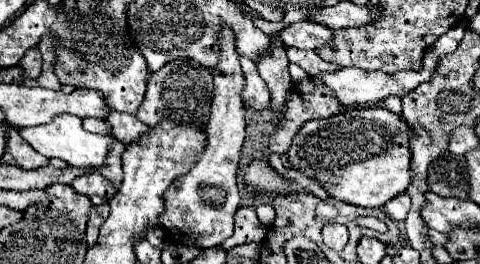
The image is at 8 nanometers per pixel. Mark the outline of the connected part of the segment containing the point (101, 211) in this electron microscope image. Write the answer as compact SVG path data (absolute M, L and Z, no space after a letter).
M93 205L91 213L89 213L89 221L87 221L87 245L93 247L97 243L97 235L99 235L99 227L105 221L105 217L109 215L109 205Z

